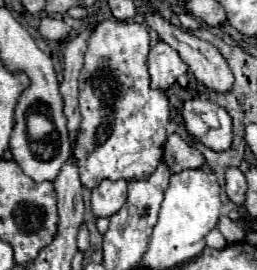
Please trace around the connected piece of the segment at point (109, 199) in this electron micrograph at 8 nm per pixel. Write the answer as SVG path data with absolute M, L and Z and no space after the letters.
M102 180L92 190L92 212L96 216L112 216L116 214L126 200L126 180L110 182Z

